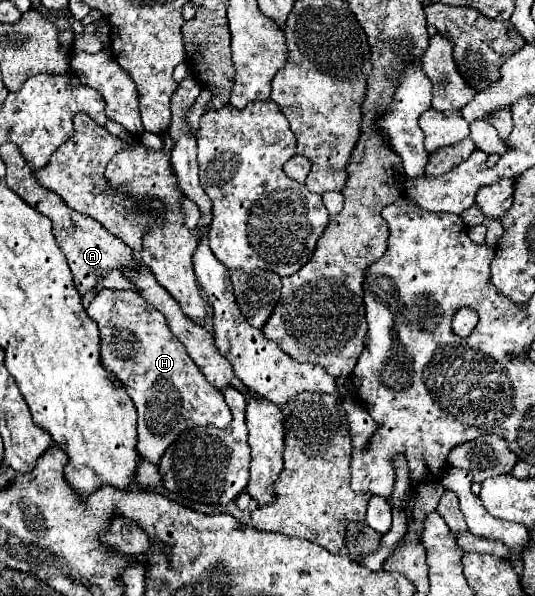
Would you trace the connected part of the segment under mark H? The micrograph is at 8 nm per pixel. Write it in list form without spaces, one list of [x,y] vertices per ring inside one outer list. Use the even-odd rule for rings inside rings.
[[[100,289],[86,313],[96,321],[100,331],[100,361],[104,369],[124,383],[124,389],[138,411],[136,451],[144,461],[158,465],[164,451],[188,427],[230,425],[232,415],[222,393],[206,381],[188,357],[184,345],[176,341],[166,325],[166,317],[148,305],[140,293]]]

